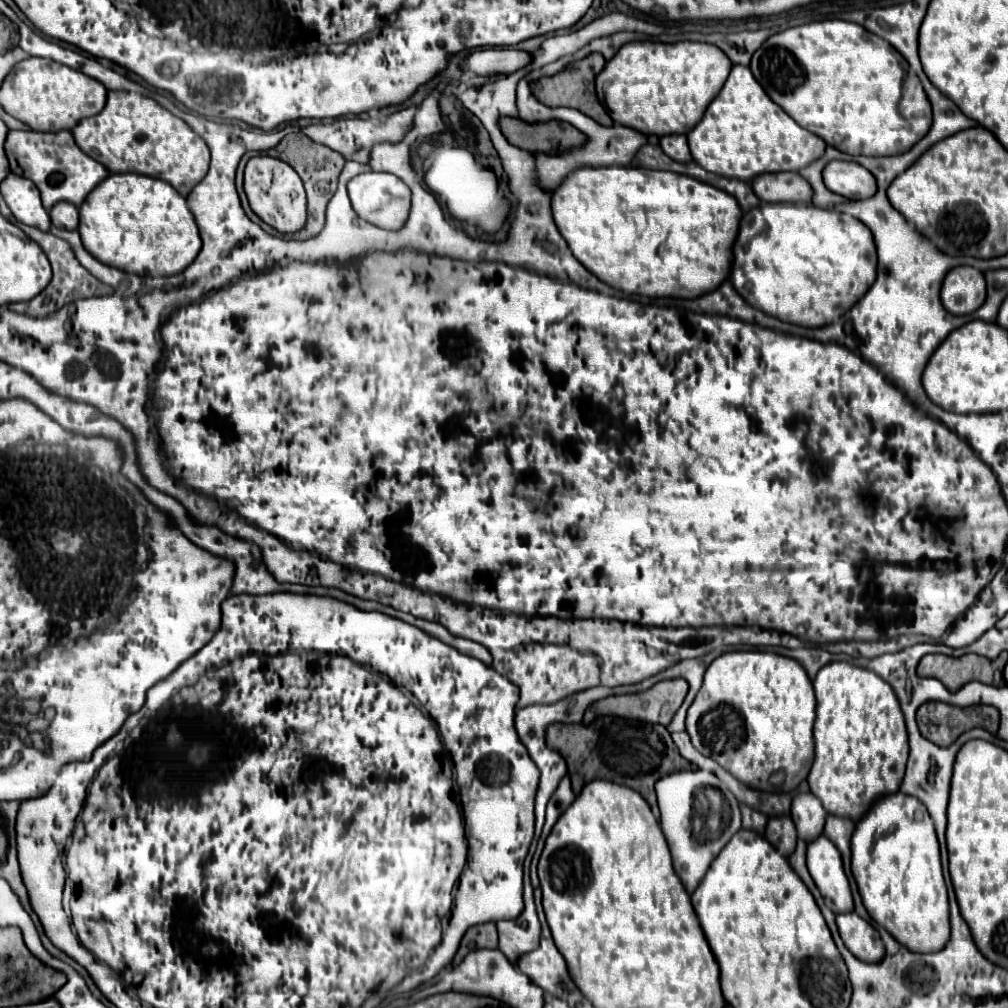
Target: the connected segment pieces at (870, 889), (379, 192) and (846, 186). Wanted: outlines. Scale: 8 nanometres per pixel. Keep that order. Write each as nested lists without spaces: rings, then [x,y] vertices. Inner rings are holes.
[[[904,793],[878,799],[856,823],[852,875],[870,917],[910,951],[940,951],[948,943],[948,893],[942,877],[934,821],[926,807]]]
[[[360,173],[356,175],[350,183],[348,183],[348,195],[352,201],[354,211],[358,213],[358,217],[362,217],[364,221],[378,225],[382,229],[388,231],[398,231],[400,225],[404,225],[408,221],[410,215],[410,189],[406,187],[404,181],[400,181],[398,177],[390,175],[390,173]]]
[[[832,161],[824,169],[824,185],[846,199],[868,199],[876,193],[874,175],[854,161]]]

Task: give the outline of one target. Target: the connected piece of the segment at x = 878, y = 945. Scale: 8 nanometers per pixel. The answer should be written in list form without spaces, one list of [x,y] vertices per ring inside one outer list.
[[[844,913],[836,917],[836,923],[844,945],[852,955],[856,955],[856,959],[864,963],[878,963],[884,957],[884,945],[878,931],[862,917],[856,913]]]

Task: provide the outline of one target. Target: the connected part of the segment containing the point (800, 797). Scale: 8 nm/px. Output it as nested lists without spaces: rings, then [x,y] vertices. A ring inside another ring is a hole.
[[[796,793],[792,801],[792,821],[796,823],[798,837],[810,843],[816,839],[816,835],[822,833],[826,811],[812,793]]]

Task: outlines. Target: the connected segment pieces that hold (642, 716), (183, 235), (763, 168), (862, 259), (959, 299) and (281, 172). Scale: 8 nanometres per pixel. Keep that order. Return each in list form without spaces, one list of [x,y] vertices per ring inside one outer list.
[[[684,679],[660,681],[644,693],[606,697],[596,703],[596,713],[668,725],[672,715],[680,709],[686,693],[688,683]]]
[[[112,173],[96,185],[80,205],[78,231],[94,259],[136,275],[176,275],[196,259],[202,247],[186,199],[172,185],[138,173]]]
[[[734,65],[728,81],[708,105],[702,121],[686,135],[694,161],[716,175],[752,181],[762,173],[798,171],[820,159],[826,143],[802,129],[758,85],[748,67]]]
[[[760,205],[742,219],[732,283],[752,307],[786,323],[822,327],[848,313],[876,279],[874,237],[852,215],[814,205]]]
[[[962,265],[954,267],[942,285],[942,305],[954,315],[974,313],[986,299],[986,281],[982,271]]]
[[[268,155],[252,157],[244,173],[244,191],[250,209],[280,233],[296,233],[306,223],[306,193],[298,173],[284,161]]]

